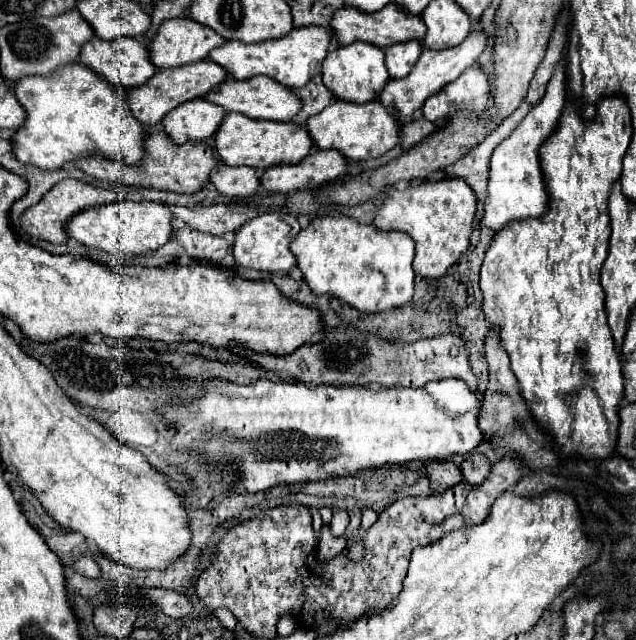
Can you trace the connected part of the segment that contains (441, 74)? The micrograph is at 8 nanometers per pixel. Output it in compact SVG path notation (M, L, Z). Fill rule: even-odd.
M476 27L474 31L468 33L468 37L460 45L456 45L452 49L442 49L440 53L432 53L430 49L424 49L424 53L420 55L416 67L412 69L412 73L408 77L390 79L386 83L384 91L380 93L380 101L384 101L384 107L390 109L392 113L396 113L398 117L410 115L412 111L420 109L430 95L438 93L444 85L448 85L450 81L454 81L464 69L472 67L476 63L476 59L482 55L482 51L486 49L486 43L488 43L486 31L482 31L480 27Z

